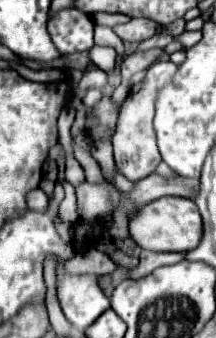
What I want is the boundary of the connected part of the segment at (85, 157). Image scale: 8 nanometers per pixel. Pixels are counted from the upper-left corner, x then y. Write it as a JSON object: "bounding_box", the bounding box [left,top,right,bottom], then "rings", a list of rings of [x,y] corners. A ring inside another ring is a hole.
{"bounding_box":[74,146,104,182],"rings":[[[74,146],[74,156],[80,162],[80,166],[84,168],[84,174],[86,174],[86,178],[90,182],[102,182],[104,180],[102,178],[102,172],[100,172],[100,164],[92,158],[90,150],[84,150],[80,146]]]}

